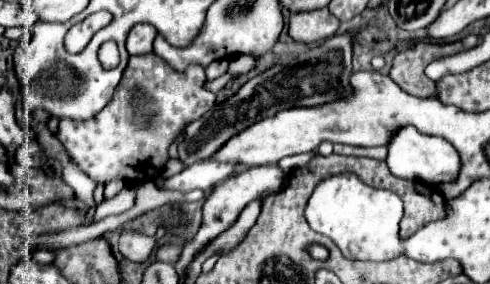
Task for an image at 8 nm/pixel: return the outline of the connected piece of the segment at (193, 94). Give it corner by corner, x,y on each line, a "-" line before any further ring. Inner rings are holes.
156,53
130,57
124,77
106,109
88,121
72,121
68,117
60,119
56,137
62,141
70,157
82,167
82,171
86,171
96,183
108,183
116,177
128,183
154,179
168,161
168,147
180,129
212,109
216,95
202,89
204,81
206,75
202,65
190,65
184,71
176,71
-
140,101
150,107
150,113
138,109
-
146,163
148,173
130,173

